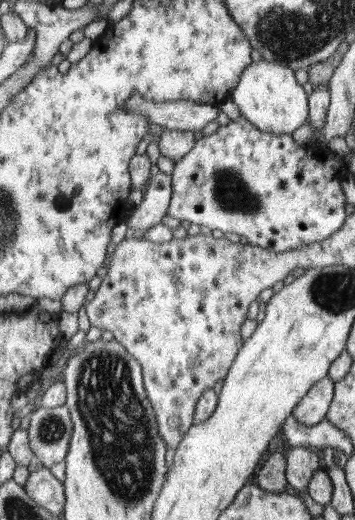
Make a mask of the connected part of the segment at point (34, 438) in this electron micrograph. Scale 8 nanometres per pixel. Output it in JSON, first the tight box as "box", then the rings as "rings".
{"box":[28,404,73,468],"rings":[[[66,404],[53,409],[39,407],[29,416],[28,438],[35,461],[43,468],[63,462],[73,431],[71,412]]]}

